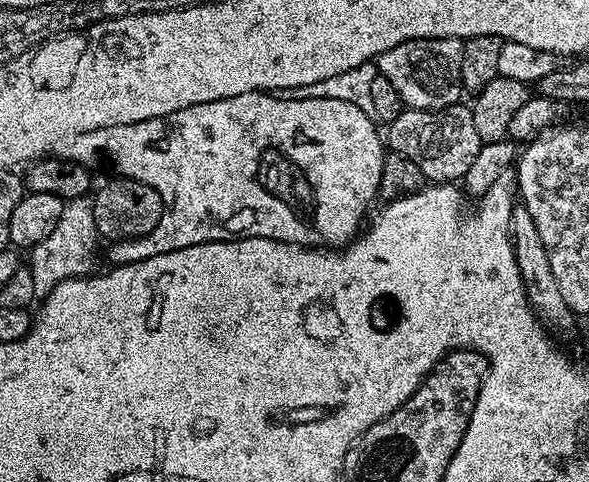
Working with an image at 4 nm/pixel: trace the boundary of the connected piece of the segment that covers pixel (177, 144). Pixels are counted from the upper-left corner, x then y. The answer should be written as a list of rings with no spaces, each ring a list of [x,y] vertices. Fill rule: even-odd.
[[[256,90],[243,92],[243,96],[227,96],[223,100],[195,104],[191,108],[179,108],[179,112],[171,112],[167,116],[159,116],[135,124],[119,124],[91,132],[79,132],[75,136],[63,136],[63,140],[59,140],[59,144],[53,146],[52,153],[63,160],[78,162],[90,168],[110,166],[114,175],[134,178],[155,188],[155,192],[159,192],[165,205],[159,224],[155,224],[155,228],[147,236],[128,238],[125,242],[114,242],[108,247],[110,263],[130,266],[133,262],[142,262],[151,256],[159,256],[163,252],[175,252],[179,248],[187,248],[204,242],[231,242],[234,238],[270,238],[292,246],[310,248],[340,248],[349,245],[357,237],[366,221],[365,209],[368,208],[369,201],[378,197],[377,185],[383,172],[387,146],[383,141],[382,131],[380,134],[377,129],[379,129],[378,123],[370,114],[344,100],[321,98],[281,100],[276,99],[269,92]]]

